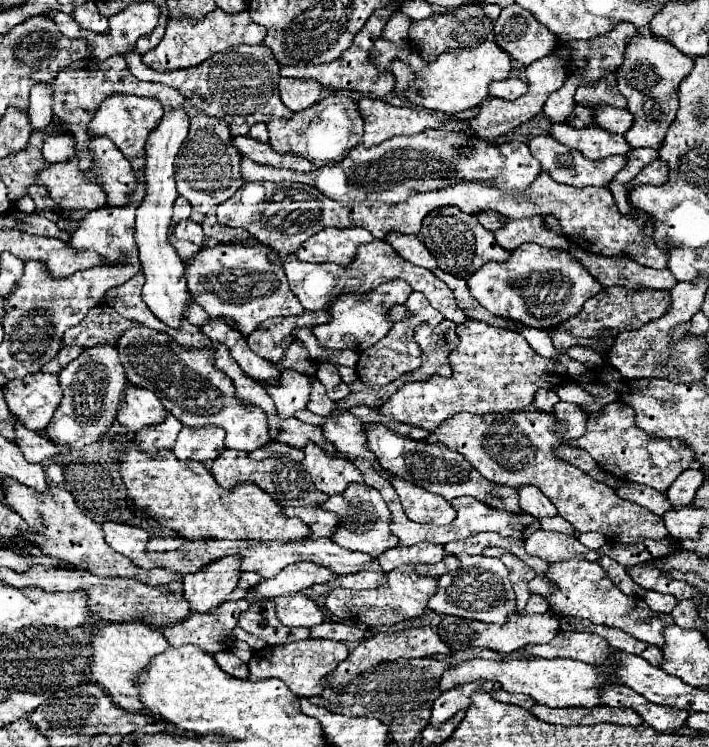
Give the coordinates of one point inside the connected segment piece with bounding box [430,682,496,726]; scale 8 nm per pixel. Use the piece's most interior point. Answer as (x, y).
(448, 703)

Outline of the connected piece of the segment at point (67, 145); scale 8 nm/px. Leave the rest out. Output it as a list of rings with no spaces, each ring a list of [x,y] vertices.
[[[56,130],[46,136],[44,146],[42,146],[42,156],[46,162],[56,164],[56,162],[68,162],[76,152],[76,140],[70,136],[66,130]]]

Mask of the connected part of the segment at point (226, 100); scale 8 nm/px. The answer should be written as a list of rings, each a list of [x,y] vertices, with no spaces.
[[[238,46],[230,48],[226,52],[214,54],[210,60],[202,62],[194,68],[184,70],[172,70],[172,72],[156,72],[142,64],[140,54],[136,50],[130,50],[124,54],[126,64],[130,72],[138,80],[148,82],[162,82],[178,92],[182,92],[186,98],[192,100],[192,104],[206,114],[214,118],[222,118],[230,126],[232,136],[246,136],[248,130],[256,122],[270,122],[274,118],[290,118],[294,112],[286,108],[278,96],[278,80],[280,80],[280,64],[274,60],[274,54],[268,46]]]

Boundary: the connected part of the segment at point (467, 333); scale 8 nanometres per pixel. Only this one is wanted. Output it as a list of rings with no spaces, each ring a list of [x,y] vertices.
[[[468,320],[462,326],[456,326],[456,332],[458,346],[448,356],[452,376],[432,376],[428,382],[406,384],[380,408],[384,416],[434,432],[444,420],[458,412],[502,414],[522,410],[532,402],[536,390],[554,388],[570,380],[562,364],[536,354],[516,330]]]

